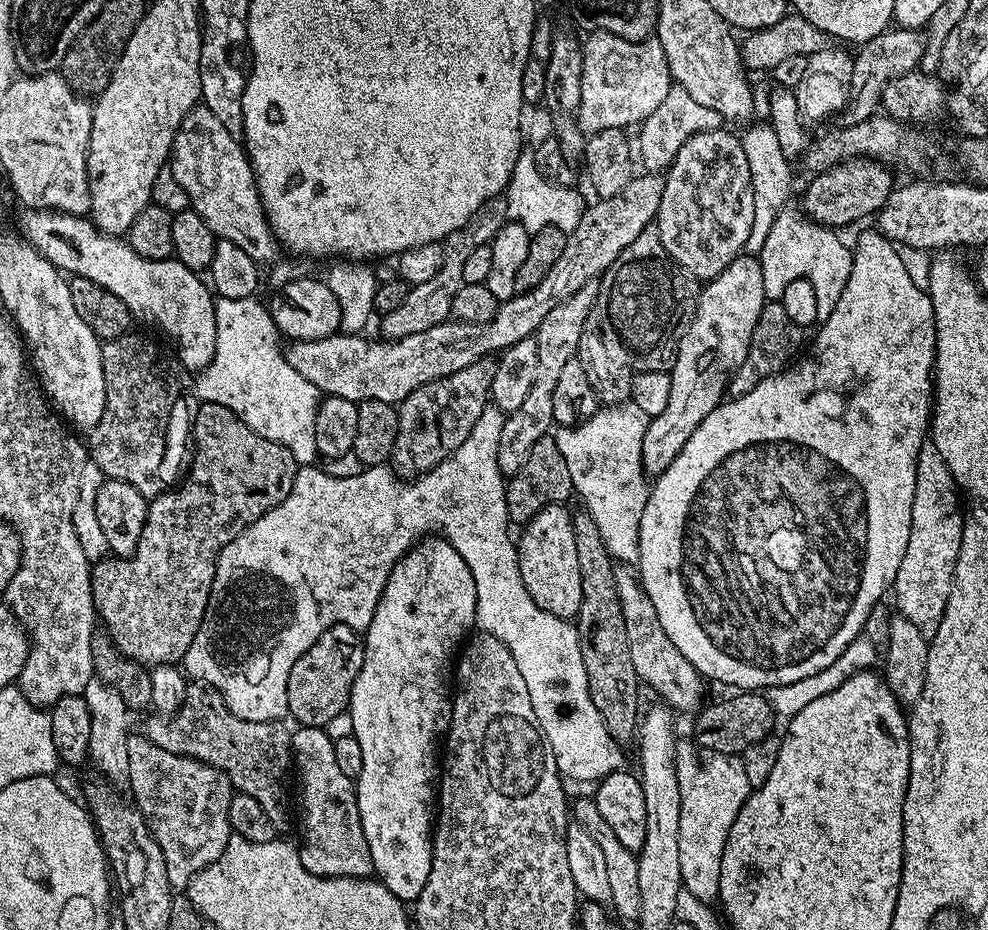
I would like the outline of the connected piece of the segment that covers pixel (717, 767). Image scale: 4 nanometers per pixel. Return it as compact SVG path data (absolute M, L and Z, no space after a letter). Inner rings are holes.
M681 747L676 753L678 786L681 790L681 817L678 821L678 838L676 839L678 862L680 863L680 882L686 890L694 894L694 897L700 898L702 902L712 906L720 899L722 854L726 846L726 838L730 834L730 826L734 822L734 818L738 818L738 810L742 810L742 806L746 802L750 789L744 762L739 755L721 756L716 754L708 758L712 760L703 764L696 757L697 749L692 748Z

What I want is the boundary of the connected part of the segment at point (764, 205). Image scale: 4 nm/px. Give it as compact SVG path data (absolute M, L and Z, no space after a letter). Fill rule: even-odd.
M771 126L756 128L742 140L742 164L748 167L748 180L752 183L752 225L747 225L744 236L744 252L759 254L774 222L785 211L784 203L788 200L790 172L789 157L782 150L778 134L774 134Z

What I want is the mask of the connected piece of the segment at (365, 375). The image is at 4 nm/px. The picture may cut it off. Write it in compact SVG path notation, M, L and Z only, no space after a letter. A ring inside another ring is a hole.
M337 334L321 340L297 339L286 351L288 364L321 393L347 400L376 400L376 374L392 374L392 342L367 344L360 334Z

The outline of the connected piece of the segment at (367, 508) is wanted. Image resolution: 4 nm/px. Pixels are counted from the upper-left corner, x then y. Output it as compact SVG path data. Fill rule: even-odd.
M316 466L304 467L301 467L299 471L297 471L294 482L288 485L288 491L284 497L282 506L276 506L276 512L262 514L262 518L258 518L250 527L246 530L242 530L242 534L238 534L238 538L231 540L231 542L220 551L220 555L216 557L216 573L214 574L214 582L212 583L212 589L210 590L210 598L208 599L208 605L204 611L204 617L198 626L198 634L194 634L194 642L190 642L187 652L185 652L182 657L183 671L187 673L193 681L207 681L207 683L211 684L213 688L216 688L221 692L224 696L225 704L227 704L228 709L232 711L233 714L238 718L249 720L250 722L280 722L288 716L288 679L290 678L290 670L294 670L294 662L298 662L298 658L302 658L302 654L306 654L306 650L310 650L310 646L314 646L316 639L318 639L326 629L335 624L345 624L346 626L353 628L355 632L363 633L370 626L370 622L374 618L374 610L384 594L384 587L388 582L388 576L391 575L396 564L399 563L408 552L413 550L414 545L417 543L416 532L420 532L420 528L424 528L424 516L420 516L420 508L416 508L416 512L412 512L412 500L416 500L416 492L412 492L412 488L404 488L404 485L408 480L398 478L397 473L393 471L391 467L368 466L363 470L360 470L364 472L358 473L357 476L331 476L330 473L323 472L320 468L312 468Z

